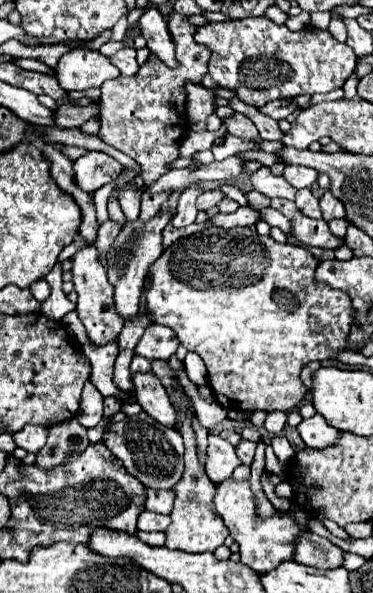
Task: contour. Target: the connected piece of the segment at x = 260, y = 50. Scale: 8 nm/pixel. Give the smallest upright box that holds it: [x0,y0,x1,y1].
[195,17,357,107]

